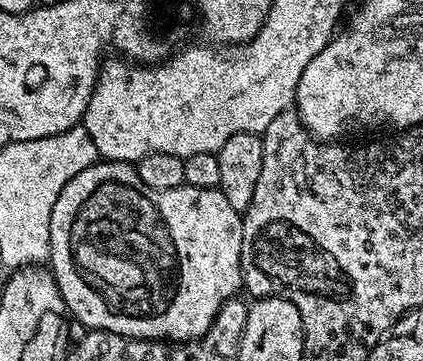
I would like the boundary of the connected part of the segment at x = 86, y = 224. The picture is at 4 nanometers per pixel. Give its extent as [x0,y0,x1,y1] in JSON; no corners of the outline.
[49,161,243,343]

